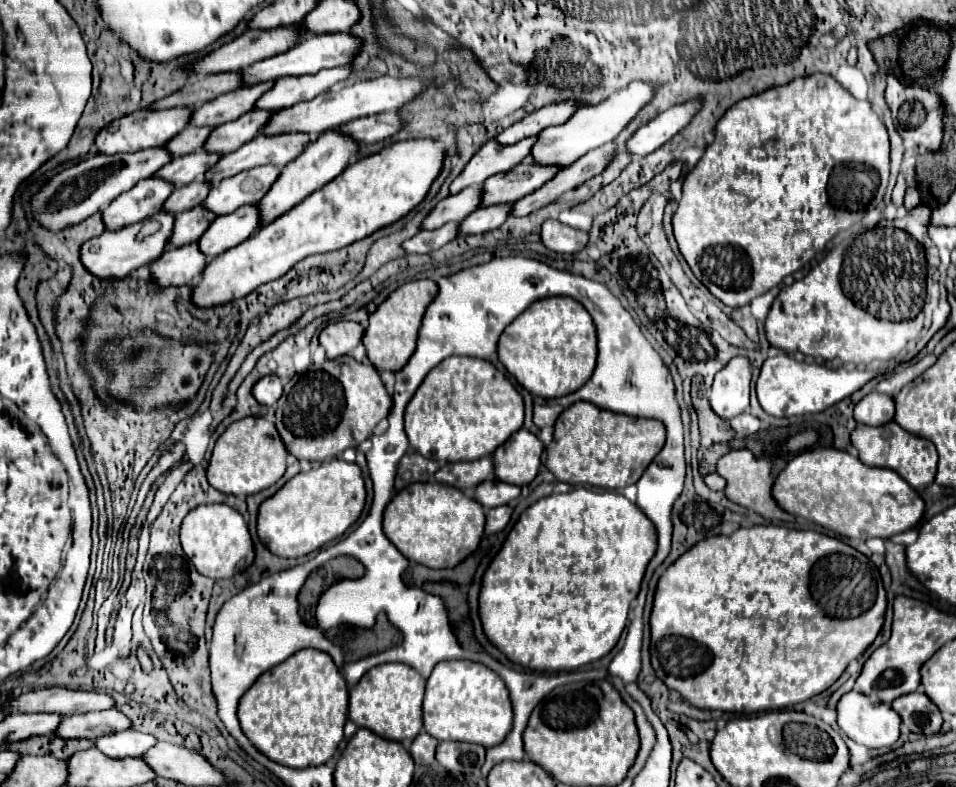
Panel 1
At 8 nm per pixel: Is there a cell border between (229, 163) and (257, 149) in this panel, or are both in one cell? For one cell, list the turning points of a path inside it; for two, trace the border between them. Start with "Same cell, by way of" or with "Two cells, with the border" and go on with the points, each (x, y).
Same cell, by way of (235, 158)

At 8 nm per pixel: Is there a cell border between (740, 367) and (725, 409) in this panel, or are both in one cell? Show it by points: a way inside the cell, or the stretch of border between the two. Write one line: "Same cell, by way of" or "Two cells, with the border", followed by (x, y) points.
Same cell, by way of (731, 389)

